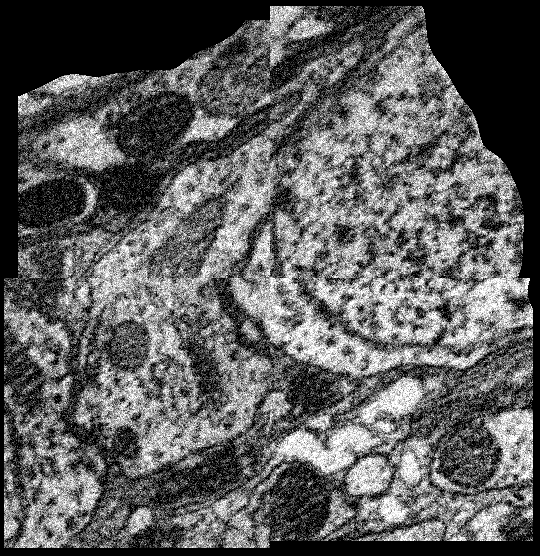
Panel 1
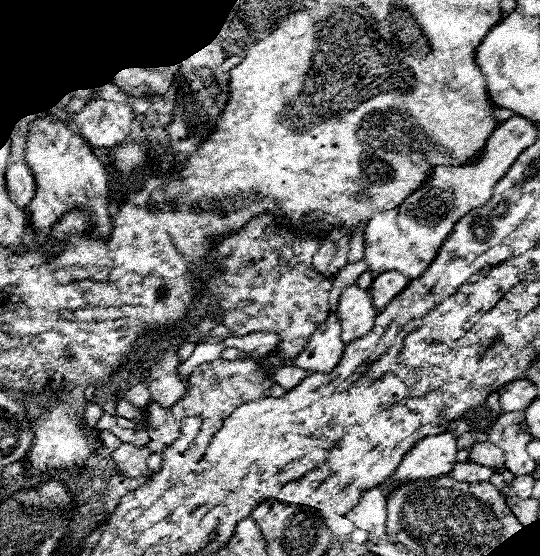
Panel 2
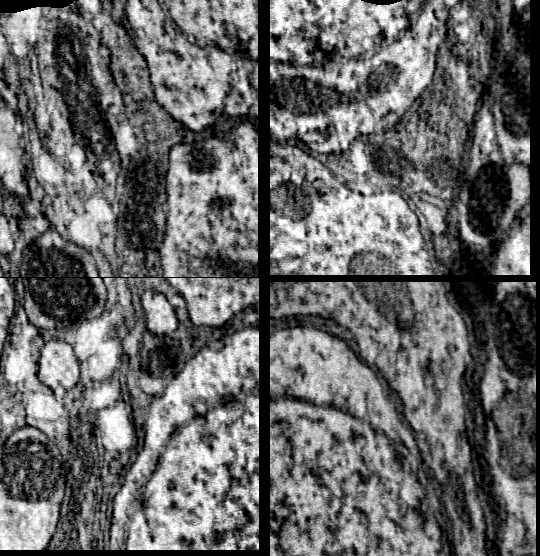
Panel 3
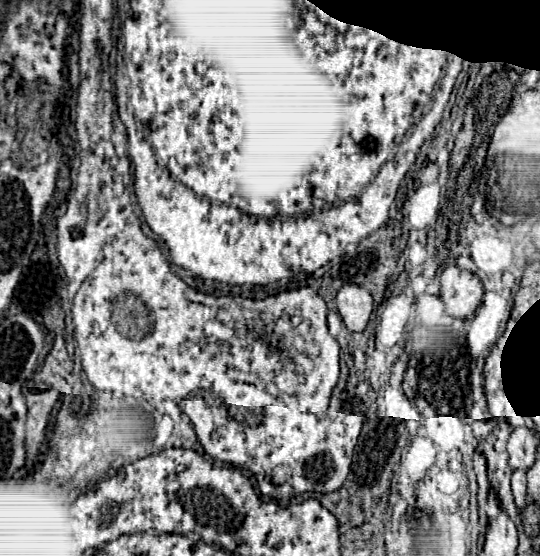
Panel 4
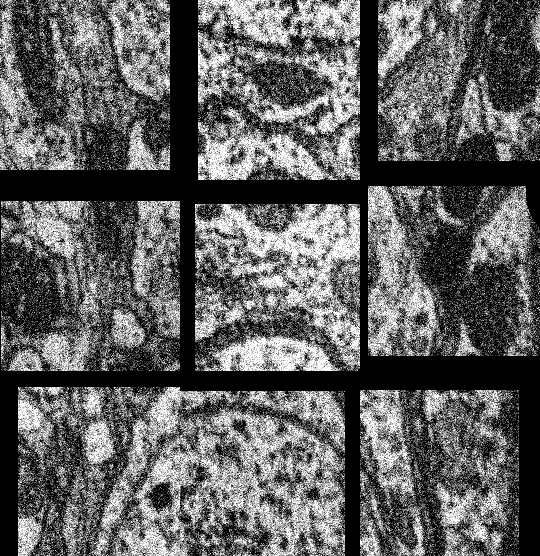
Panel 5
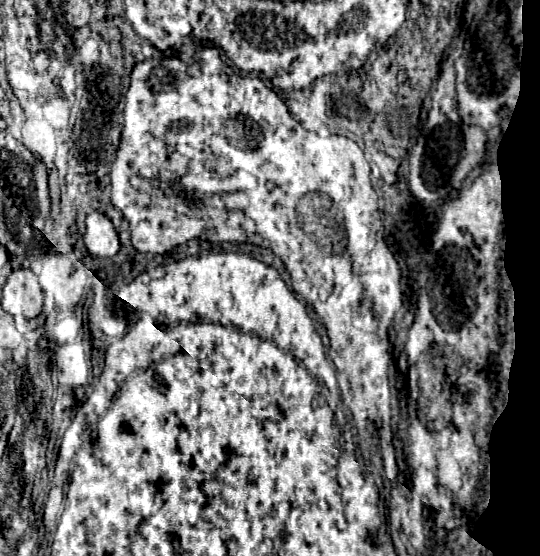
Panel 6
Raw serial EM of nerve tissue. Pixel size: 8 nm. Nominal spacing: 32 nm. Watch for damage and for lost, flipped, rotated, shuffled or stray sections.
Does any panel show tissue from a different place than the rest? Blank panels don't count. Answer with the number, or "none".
2

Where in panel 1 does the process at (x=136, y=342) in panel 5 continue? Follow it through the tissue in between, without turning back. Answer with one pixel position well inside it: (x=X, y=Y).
(x=276, y=404)

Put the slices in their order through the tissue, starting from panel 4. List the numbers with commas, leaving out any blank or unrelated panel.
4, 5, 6, 3, 1

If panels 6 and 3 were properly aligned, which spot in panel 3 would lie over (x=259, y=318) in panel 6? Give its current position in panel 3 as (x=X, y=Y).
(x=330, y=389)

